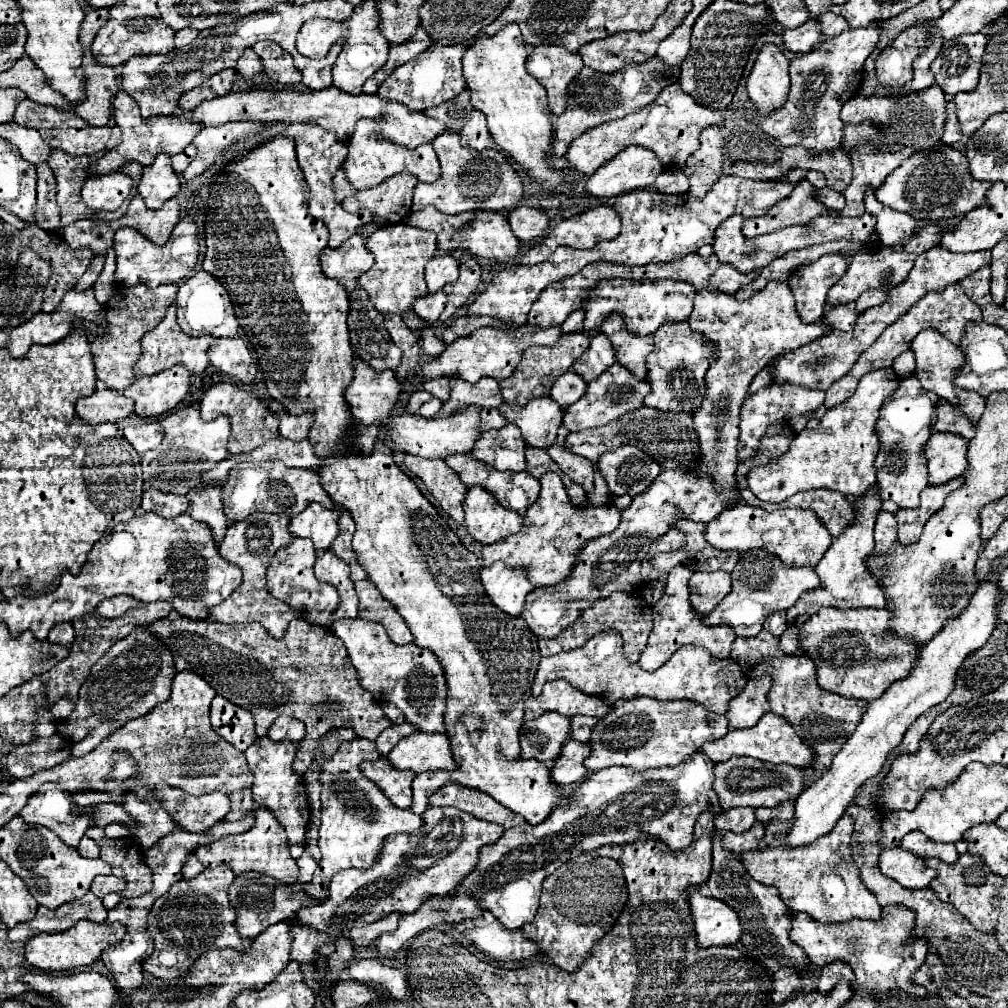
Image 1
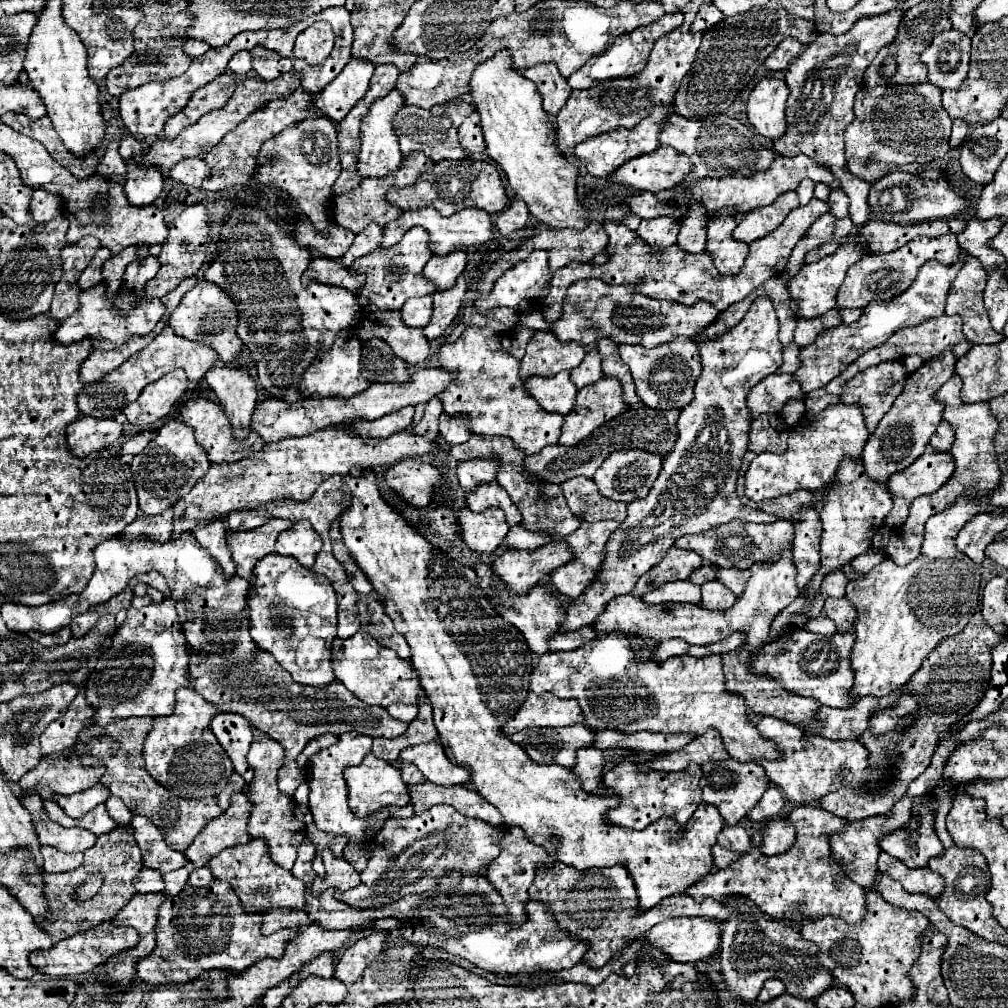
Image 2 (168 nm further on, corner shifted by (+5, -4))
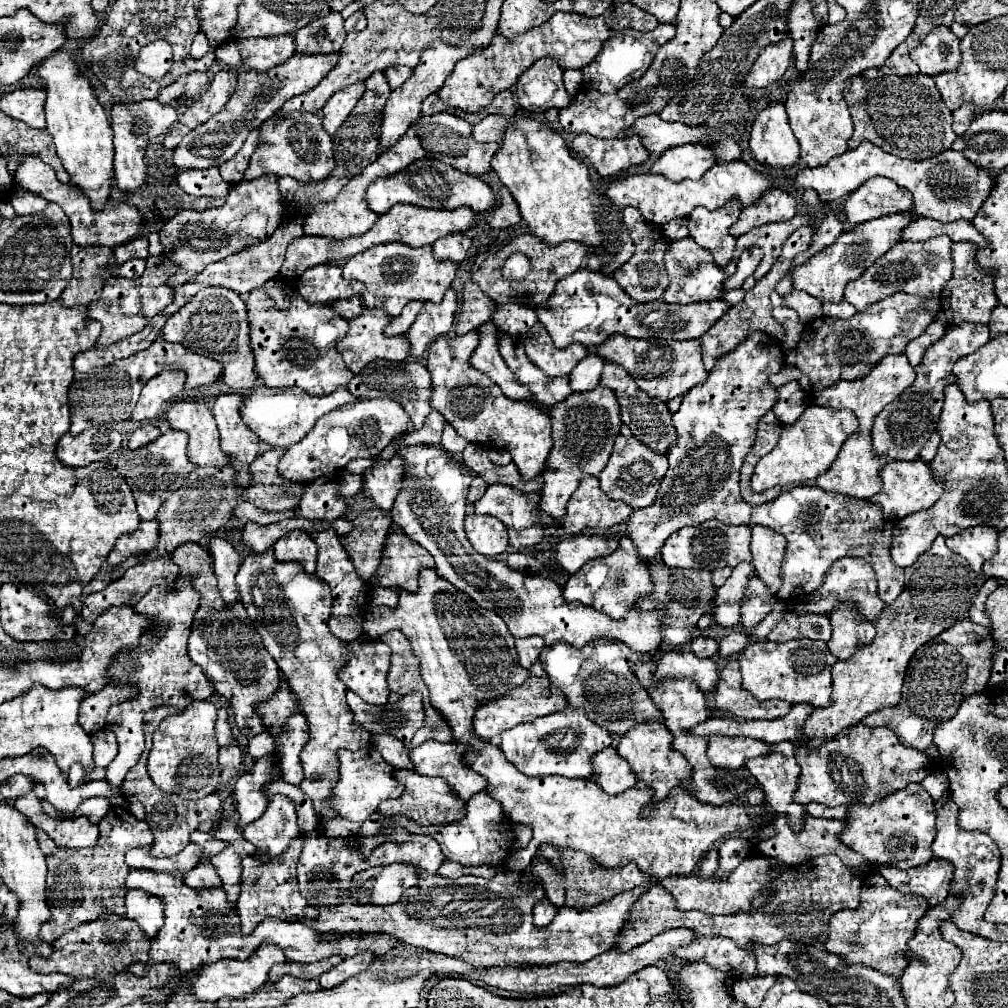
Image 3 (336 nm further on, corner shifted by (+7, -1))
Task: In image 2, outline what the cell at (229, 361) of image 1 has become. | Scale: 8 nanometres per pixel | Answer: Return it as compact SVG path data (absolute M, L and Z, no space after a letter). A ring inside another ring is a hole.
M215 363L207 371L205 381L225 407L233 425L233 435L237 439L245 439L249 435L251 415L257 401L253 377L243 367Z

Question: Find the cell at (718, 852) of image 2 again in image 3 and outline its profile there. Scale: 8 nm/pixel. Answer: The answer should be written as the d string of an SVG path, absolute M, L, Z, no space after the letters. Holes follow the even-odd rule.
M709 850L699 866L699 876L701 878L711 878L715 874L715 870L719 868L719 852L717 850Z

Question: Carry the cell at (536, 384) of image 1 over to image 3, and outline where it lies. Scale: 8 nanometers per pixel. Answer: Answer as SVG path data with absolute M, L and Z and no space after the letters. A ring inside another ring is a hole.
M537 322L523 336L525 352L533 364L537 364L547 376L567 376L571 370L587 356L587 348L581 344L571 344L569 348L555 348L547 330Z

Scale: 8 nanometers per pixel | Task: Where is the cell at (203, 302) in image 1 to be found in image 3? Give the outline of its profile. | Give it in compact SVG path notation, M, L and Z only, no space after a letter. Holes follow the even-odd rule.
M211 286L201 290L191 302L187 302L177 314L173 314L161 332L167 342L183 344L195 354L203 354L221 362L225 368L223 382L233 390L243 390L251 388L257 380L257 374L253 370L253 352L249 350L249 324L245 318L245 302L237 292Z

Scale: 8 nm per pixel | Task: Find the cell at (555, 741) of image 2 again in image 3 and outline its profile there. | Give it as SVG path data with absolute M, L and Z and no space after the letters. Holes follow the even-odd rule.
M565 708L561 712L549 714L545 718L537 718L533 722L509 728L501 734L501 750L517 770L529 776L569 776L569 778L591 778L593 766L591 756L597 754L597 750L603 750L611 746L613 738L611 734L585 718L583 710L577 708Z

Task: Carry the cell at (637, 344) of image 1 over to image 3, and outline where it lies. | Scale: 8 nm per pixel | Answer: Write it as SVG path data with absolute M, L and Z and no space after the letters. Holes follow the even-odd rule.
M607 362L603 368L603 376L601 376L601 386L607 386L609 390L613 390L617 404L621 406L621 422L631 430L631 434L643 442L649 450L657 452L657 454L667 454L669 448L675 444L677 440L677 430L673 426L673 414L669 412L667 404L655 398L649 398L635 382L633 378L629 378L629 374L617 366Z

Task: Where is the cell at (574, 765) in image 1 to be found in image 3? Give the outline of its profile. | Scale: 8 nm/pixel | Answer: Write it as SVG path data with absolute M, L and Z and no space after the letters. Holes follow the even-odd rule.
M605 748L593 756L593 768L597 770L597 784L611 796L621 794L627 788L633 788L639 778L633 774L633 768L617 754L615 748Z

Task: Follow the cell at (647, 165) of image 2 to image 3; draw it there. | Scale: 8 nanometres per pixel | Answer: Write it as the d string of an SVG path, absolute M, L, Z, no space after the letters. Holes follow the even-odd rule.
M691 142L683 146L675 146L663 152L663 156L651 166L649 172L663 174L665 178L679 182L685 178L699 180L709 168L717 164L715 154L709 146L701 142Z

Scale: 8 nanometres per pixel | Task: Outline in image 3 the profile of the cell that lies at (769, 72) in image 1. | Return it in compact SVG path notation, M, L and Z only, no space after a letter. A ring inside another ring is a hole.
M769 104L755 116L749 150L763 166L789 170L799 164L799 142L795 140L783 104Z

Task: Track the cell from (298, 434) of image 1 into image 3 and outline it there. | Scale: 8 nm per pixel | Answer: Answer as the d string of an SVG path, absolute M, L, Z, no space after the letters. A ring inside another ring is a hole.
M259 386L253 388L245 397L244 404L240 407L243 422L269 446L291 446L305 438L305 434L311 430L311 426L327 412L341 408L347 402L357 400L345 386L339 386L329 396L311 396L303 392L301 388L267 388Z

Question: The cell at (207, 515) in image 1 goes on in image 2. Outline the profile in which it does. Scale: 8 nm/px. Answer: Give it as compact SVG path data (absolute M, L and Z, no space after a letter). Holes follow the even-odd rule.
M207 521L207 525L199 525L199 529L195 529L193 535L199 541L199 545L207 549L211 557L215 557L215 561L225 569L227 577L235 575L235 563L225 545L227 543L225 521Z

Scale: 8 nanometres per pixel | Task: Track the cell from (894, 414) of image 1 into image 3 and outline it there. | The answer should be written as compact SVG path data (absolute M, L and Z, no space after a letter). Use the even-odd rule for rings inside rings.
M961 322L961 324L949 326L947 334L941 340L933 342L925 350L923 362L919 366L915 366L917 378L915 378L913 386L909 386L899 398L895 398L891 404L887 404L879 412L879 416L875 416L875 424L873 424L873 448L877 450L877 454L887 454L891 460L915 460L919 456L919 452L925 446L927 438L931 436L931 432L935 432L935 424L937 424L941 408L943 408L943 390L945 390L947 384L955 384L953 364L961 356L967 356L969 352L973 352L973 350L981 348L983 344L987 344L987 340L989 340L989 328L985 324L967 324L967 322Z

